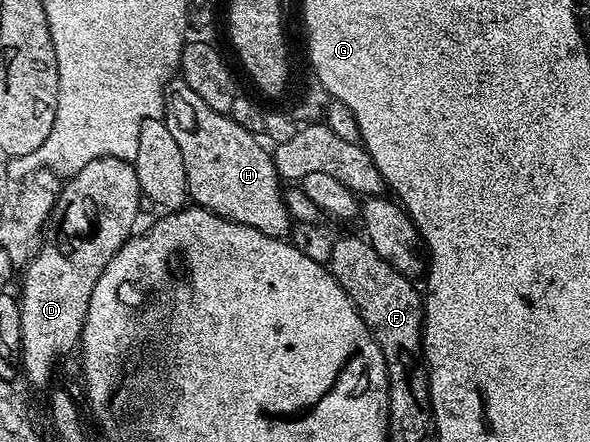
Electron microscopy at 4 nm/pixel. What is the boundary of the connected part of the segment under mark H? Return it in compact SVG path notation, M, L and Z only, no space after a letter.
M174 80L165 88L164 122L175 138L183 156L189 185L188 197L204 210L215 212L232 222L247 224L272 238L288 239L291 234L291 219L283 197L283 179L277 173L272 153L257 143L252 129L240 127L230 116L215 112L199 100L196 92L191 92L189 85Z

